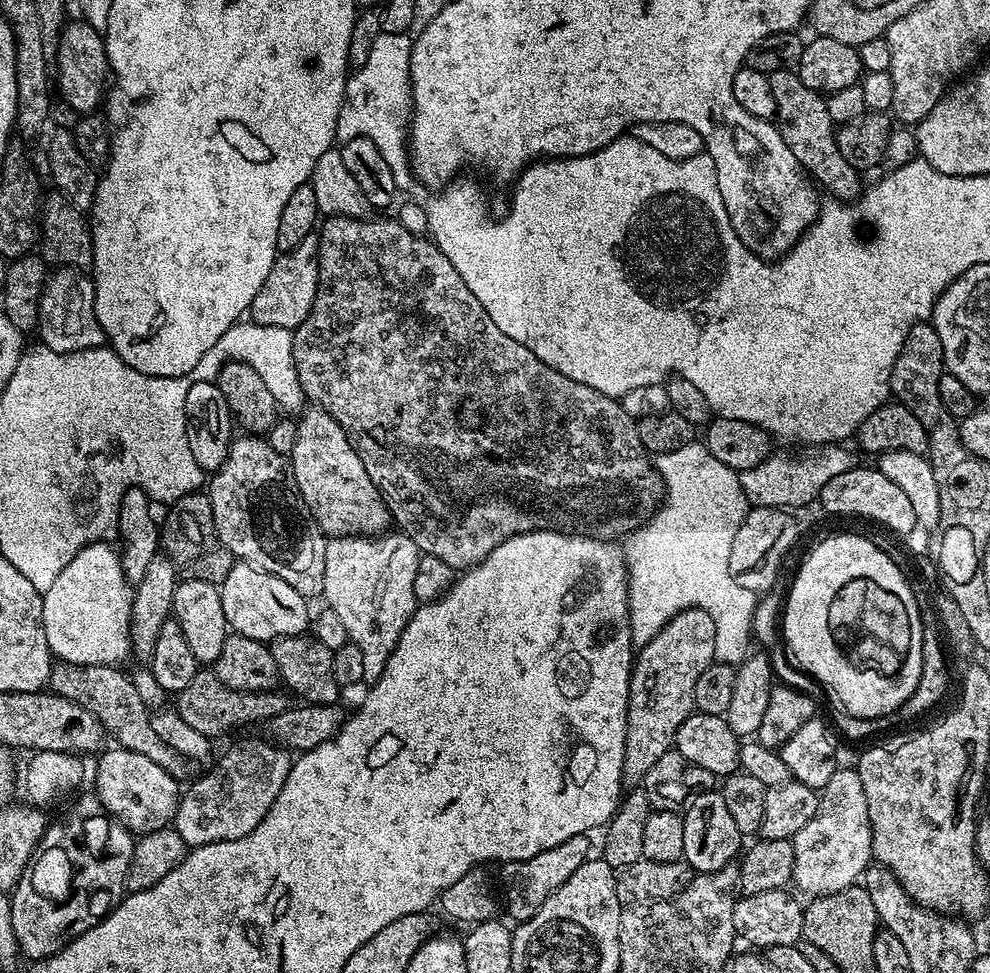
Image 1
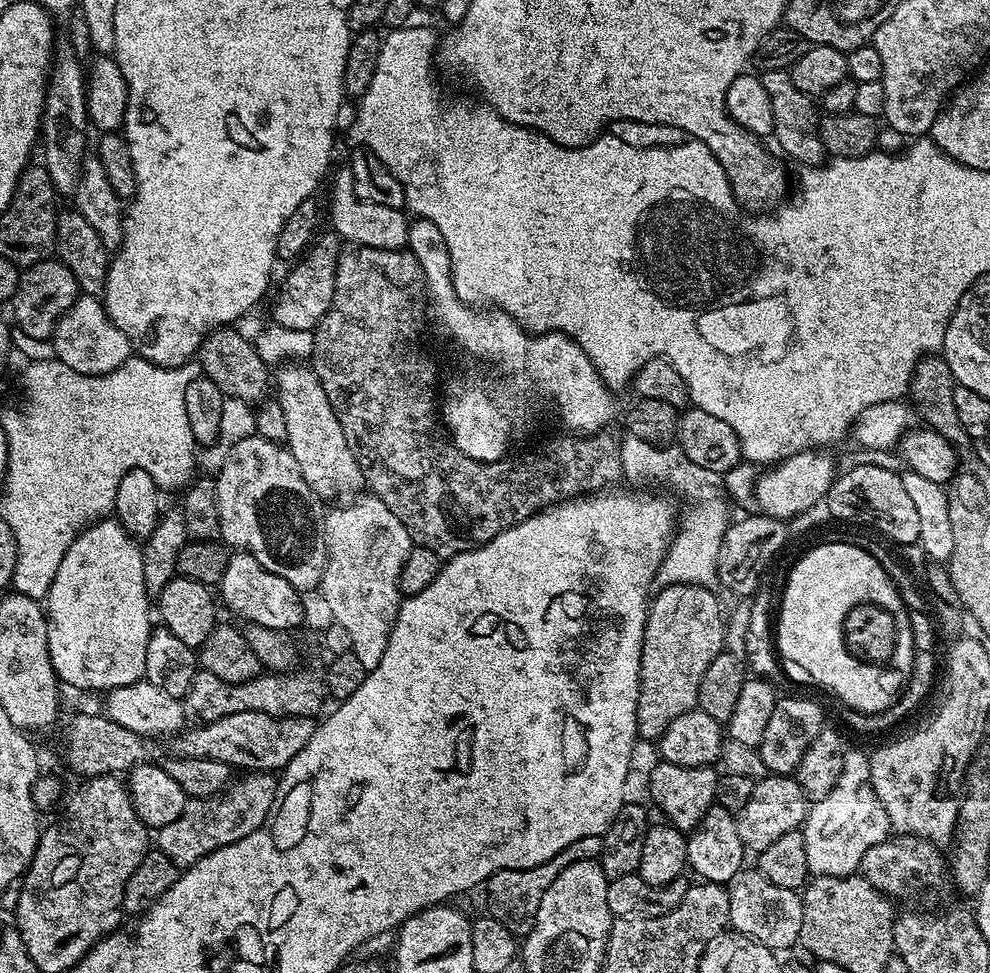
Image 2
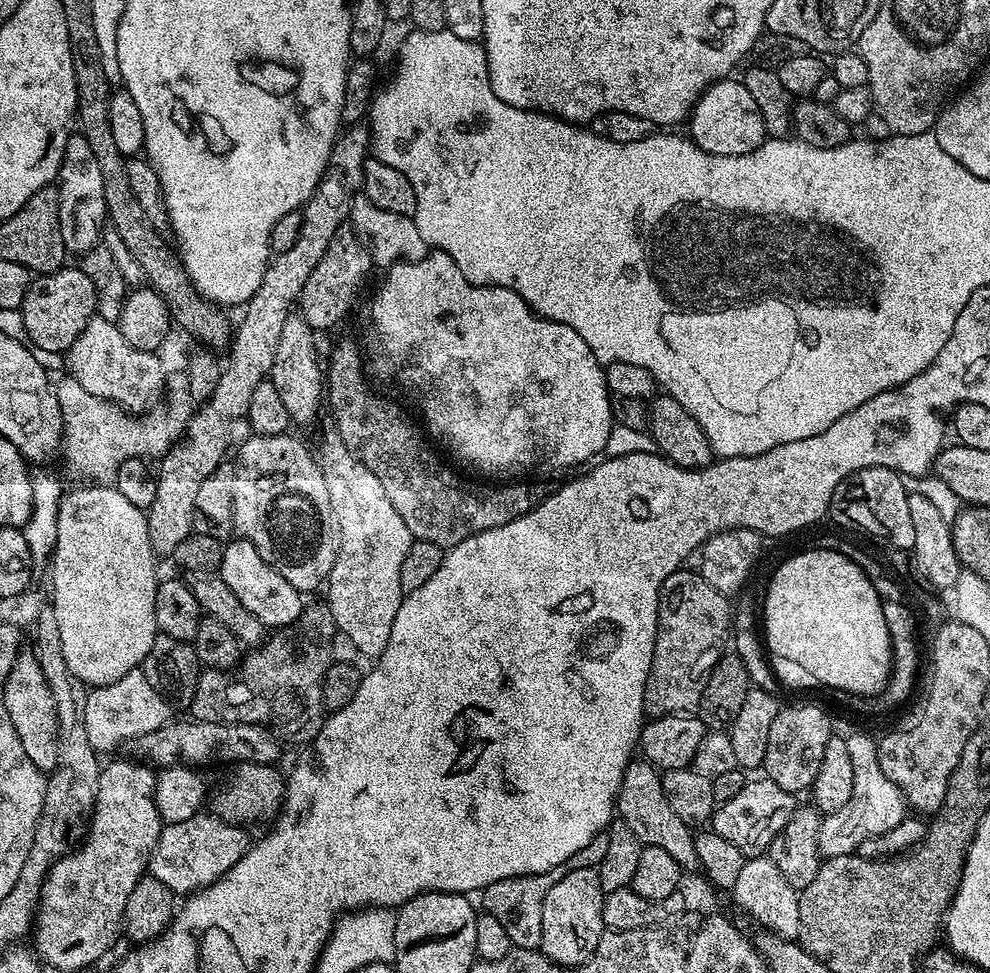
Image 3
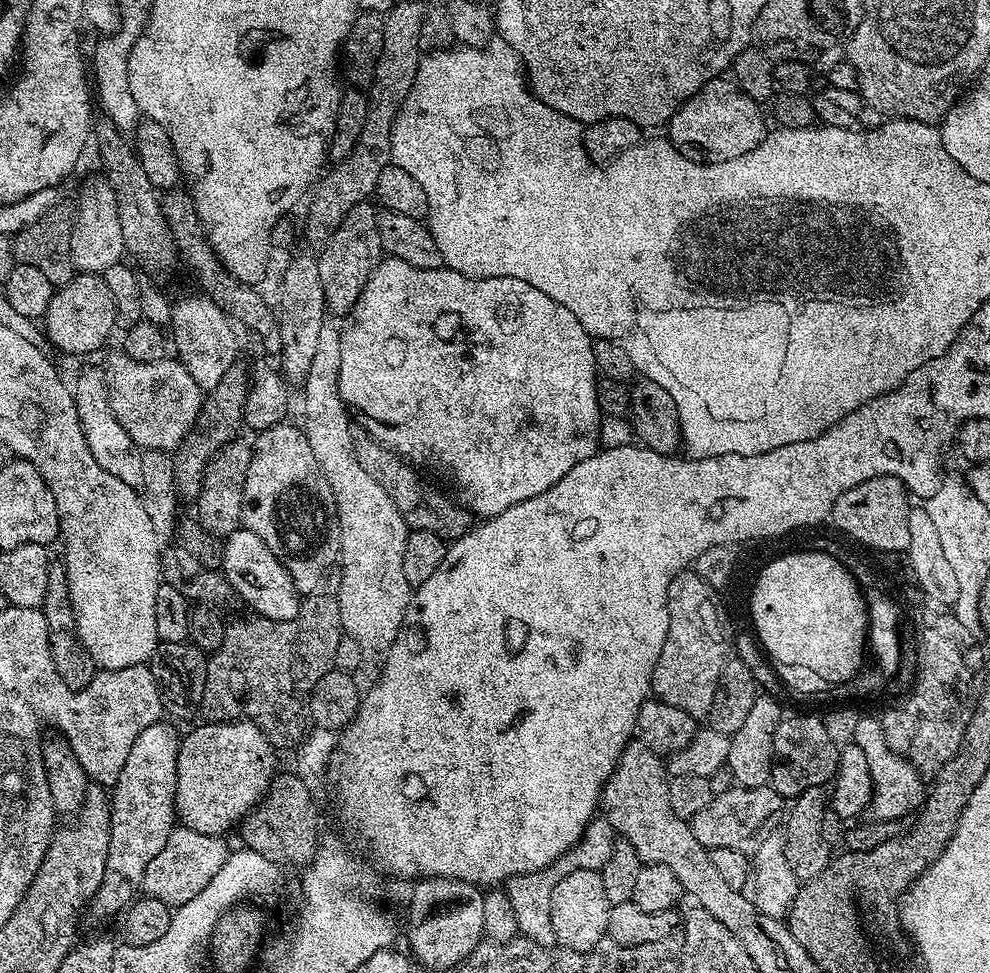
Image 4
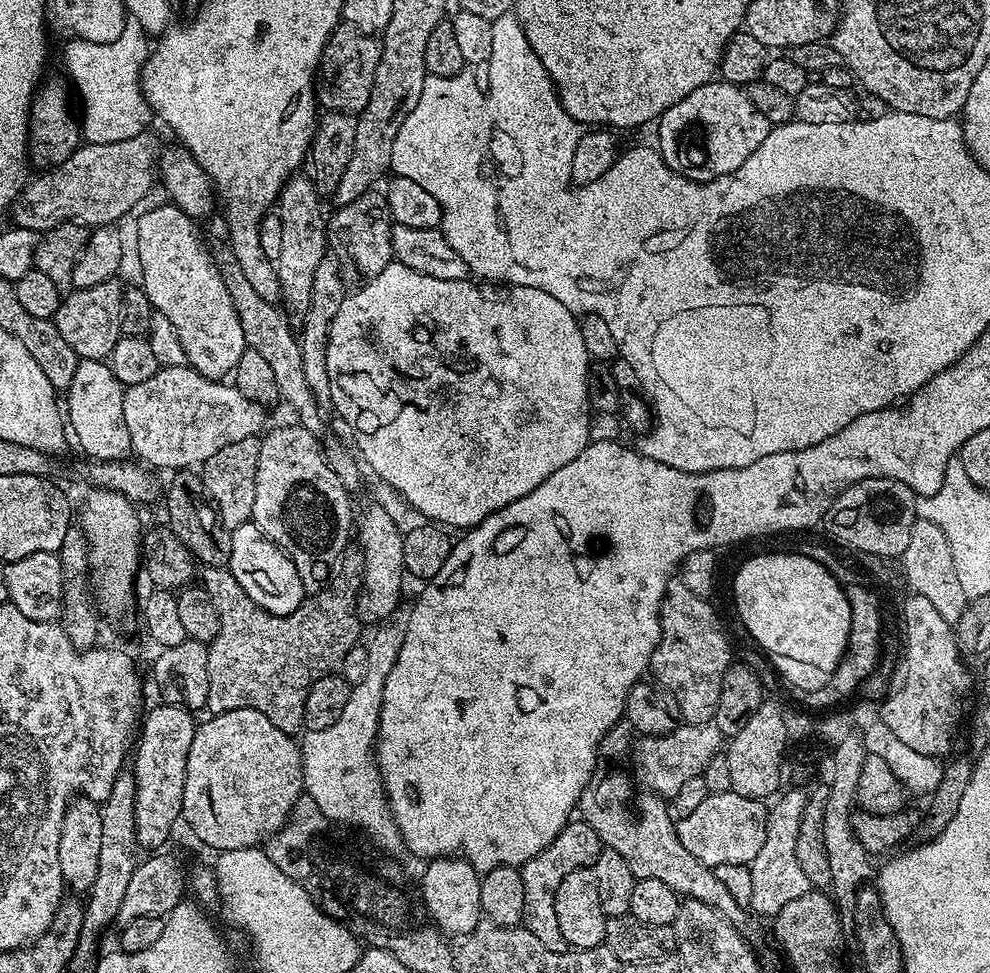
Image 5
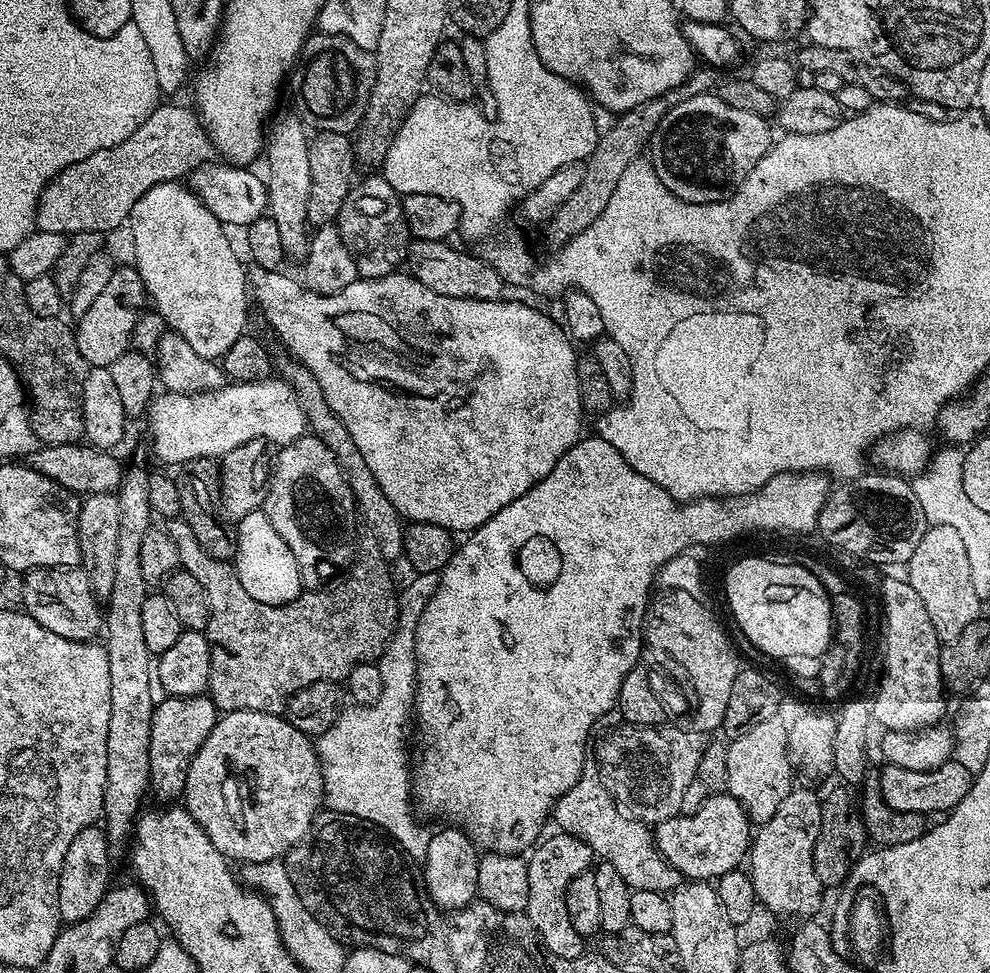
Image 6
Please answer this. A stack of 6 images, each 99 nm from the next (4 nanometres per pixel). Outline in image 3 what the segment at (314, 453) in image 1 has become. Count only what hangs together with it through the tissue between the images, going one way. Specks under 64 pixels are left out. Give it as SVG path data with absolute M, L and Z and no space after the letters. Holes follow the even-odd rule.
M293 314L286 318L286 326L282 326L282 339L278 341L278 351L274 353L274 366L270 379L274 390L282 397L286 405L289 421L293 425L308 424L316 416L322 406L326 394L326 372L322 360L316 357L316 344L312 341L314 329L304 321L304 317Z

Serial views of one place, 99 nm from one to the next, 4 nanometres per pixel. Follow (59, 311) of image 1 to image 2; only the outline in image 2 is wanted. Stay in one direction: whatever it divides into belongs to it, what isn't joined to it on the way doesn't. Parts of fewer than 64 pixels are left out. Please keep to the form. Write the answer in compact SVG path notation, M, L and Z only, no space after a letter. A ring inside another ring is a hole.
M77 296L74 306L66 310L66 314L56 323L50 341L53 344L55 359L61 360L70 370L78 370L78 374L87 376L101 376L112 372L118 366L122 366L133 355L132 344L114 326L114 322L108 317L103 303L97 297Z

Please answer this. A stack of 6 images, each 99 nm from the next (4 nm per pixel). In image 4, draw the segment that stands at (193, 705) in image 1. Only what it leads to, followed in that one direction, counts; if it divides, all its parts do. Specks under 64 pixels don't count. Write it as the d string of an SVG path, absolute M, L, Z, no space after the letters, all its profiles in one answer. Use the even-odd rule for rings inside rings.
M313 594L303 597L298 614L289 620L271 620L265 616L247 614L241 620L227 625L222 646L208 656L206 690L202 694L200 712L208 722L221 720L249 720L268 735L273 748L295 749L310 731L312 719L312 691L318 678L333 671L334 653L342 635L340 627L340 602L335 595Z

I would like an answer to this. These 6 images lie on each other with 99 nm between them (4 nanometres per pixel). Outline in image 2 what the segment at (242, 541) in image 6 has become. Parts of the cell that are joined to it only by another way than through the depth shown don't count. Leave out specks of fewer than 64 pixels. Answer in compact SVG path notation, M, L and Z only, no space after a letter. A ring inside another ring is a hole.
M233 551L229 555L226 574L222 574L218 585L218 596L223 607L225 604L234 615L241 616L241 621L249 624L296 630L304 620L304 604L297 588L290 586L286 578L270 574L270 570L263 568L248 552Z

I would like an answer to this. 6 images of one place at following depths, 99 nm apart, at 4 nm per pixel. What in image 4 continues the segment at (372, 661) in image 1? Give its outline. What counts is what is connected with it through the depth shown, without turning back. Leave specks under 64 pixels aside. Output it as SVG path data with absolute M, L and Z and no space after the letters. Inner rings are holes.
M325 326L318 338L318 350L310 366L310 374L302 382L302 427L310 442L310 450L314 450L314 458L318 458L321 470L332 483L336 499L340 523L338 599L343 635L354 638L354 642L366 650L387 650L398 638L398 630L402 630L414 591L414 585L406 582L406 574L402 571L402 554L406 554L406 538L410 529L390 494L386 494L386 490L366 474L362 462L354 458L350 409L338 390L338 374L342 366L340 334L339 327Z

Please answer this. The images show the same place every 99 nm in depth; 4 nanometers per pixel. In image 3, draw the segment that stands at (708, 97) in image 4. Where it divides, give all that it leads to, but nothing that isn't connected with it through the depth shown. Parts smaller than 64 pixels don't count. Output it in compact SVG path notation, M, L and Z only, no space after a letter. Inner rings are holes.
M725 78L711 84L696 101L686 128L689 128L687 131L693 144L704 152L719 156L745 156L766 139L758 102L754 102L750 90L746 90L743 82L736 78Z

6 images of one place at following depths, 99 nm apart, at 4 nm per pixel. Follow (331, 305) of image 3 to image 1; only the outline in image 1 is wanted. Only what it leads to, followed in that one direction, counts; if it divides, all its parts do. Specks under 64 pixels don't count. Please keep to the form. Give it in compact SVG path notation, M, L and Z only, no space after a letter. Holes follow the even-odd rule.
M313 234L302 238L302 242L294 246L294 250L279 253L270 274L266 274L266 282L262 282L262 290L254 294L254 302L250 309L251 323L262 326L282 326L295 330L306 318L306 314L310 314L310 306L314 306L319 273L319 235Z

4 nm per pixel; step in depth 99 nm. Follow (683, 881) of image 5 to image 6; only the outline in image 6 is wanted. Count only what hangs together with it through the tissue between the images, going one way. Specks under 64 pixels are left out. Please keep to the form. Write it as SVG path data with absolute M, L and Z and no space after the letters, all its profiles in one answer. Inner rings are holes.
M595 755L585 756L578 782L574 782L574 786L570 786L570 790L558 798L554 809L554 824L555 820L555 827L559 831L585 840L601 861L612 864L614 870L622 874L629 888L668 894L680 887L680 871L669 864L668 859L658 850L653 829L623 811L604 789Z

